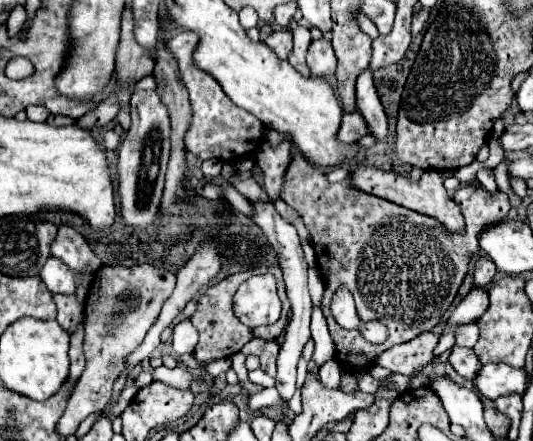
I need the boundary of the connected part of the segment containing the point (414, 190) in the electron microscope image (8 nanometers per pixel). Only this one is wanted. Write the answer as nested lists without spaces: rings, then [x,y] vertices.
[[[360,166],[356,172],[352,172],[352,182],[354,182],[354,186],[358,186],[360,190],[364,190],[368,194],[374,194],[374,196],[380,196],[384,200],[402,204],[408,210],[414,210],[414,212],[420,212],[420,214],[426,214],[426,216],[438,220],[446,230],[450,230],[454,234],[462,234],[462,230],[464,230],[462,212],[458,210],[456,202],[448,196],[446,188],[442,186],[442,178],[434,170],[424,172],[420,182],[410,182],[408,178],[398,176],[394,172],[382,172],[382,170],[370,168],[370,166]]]

